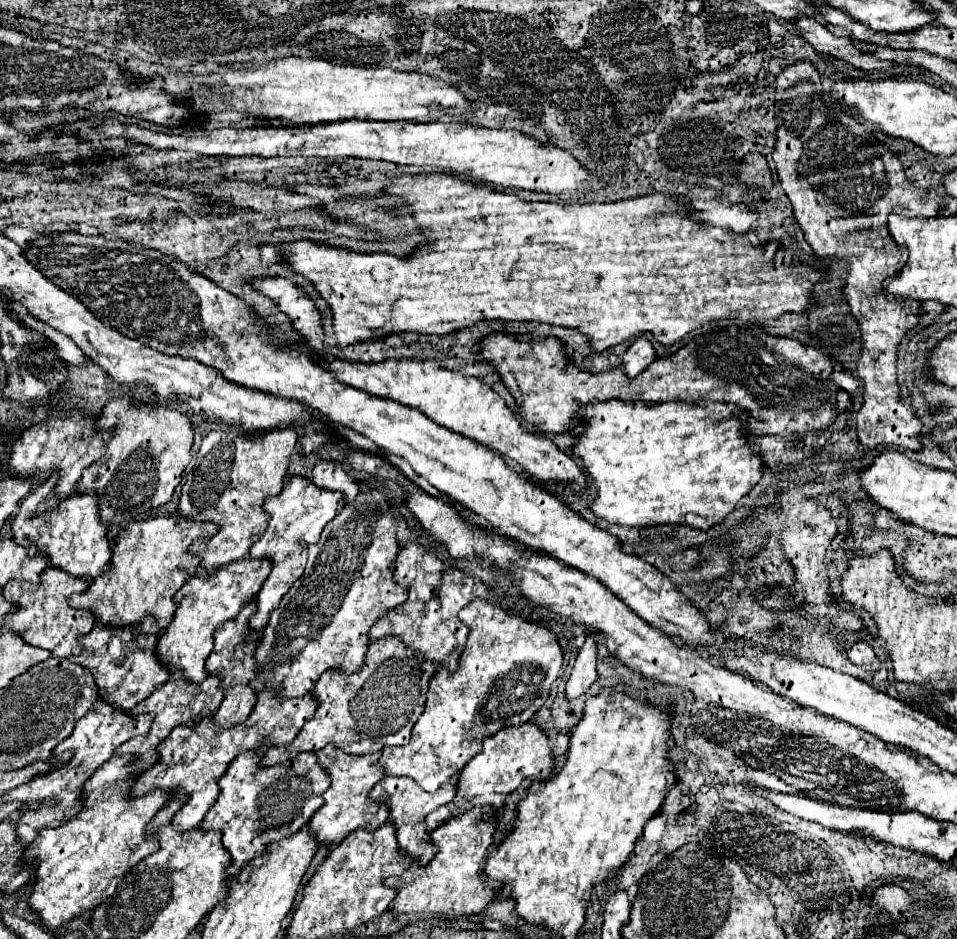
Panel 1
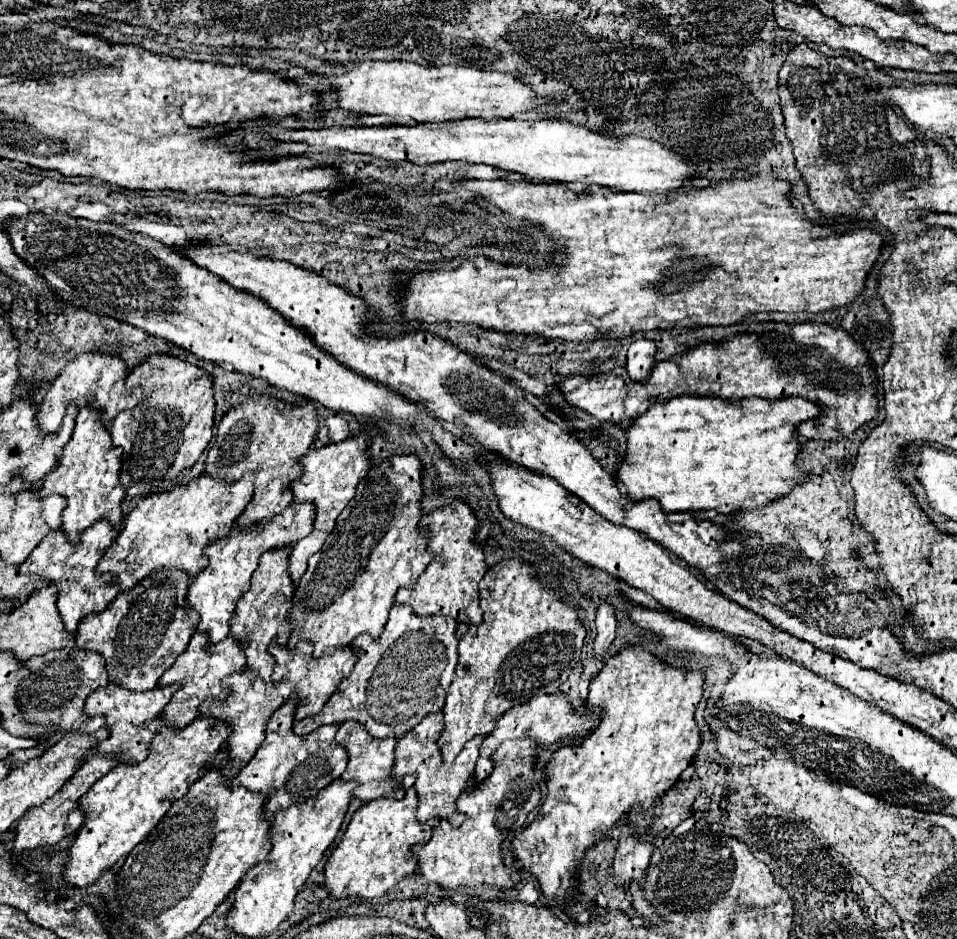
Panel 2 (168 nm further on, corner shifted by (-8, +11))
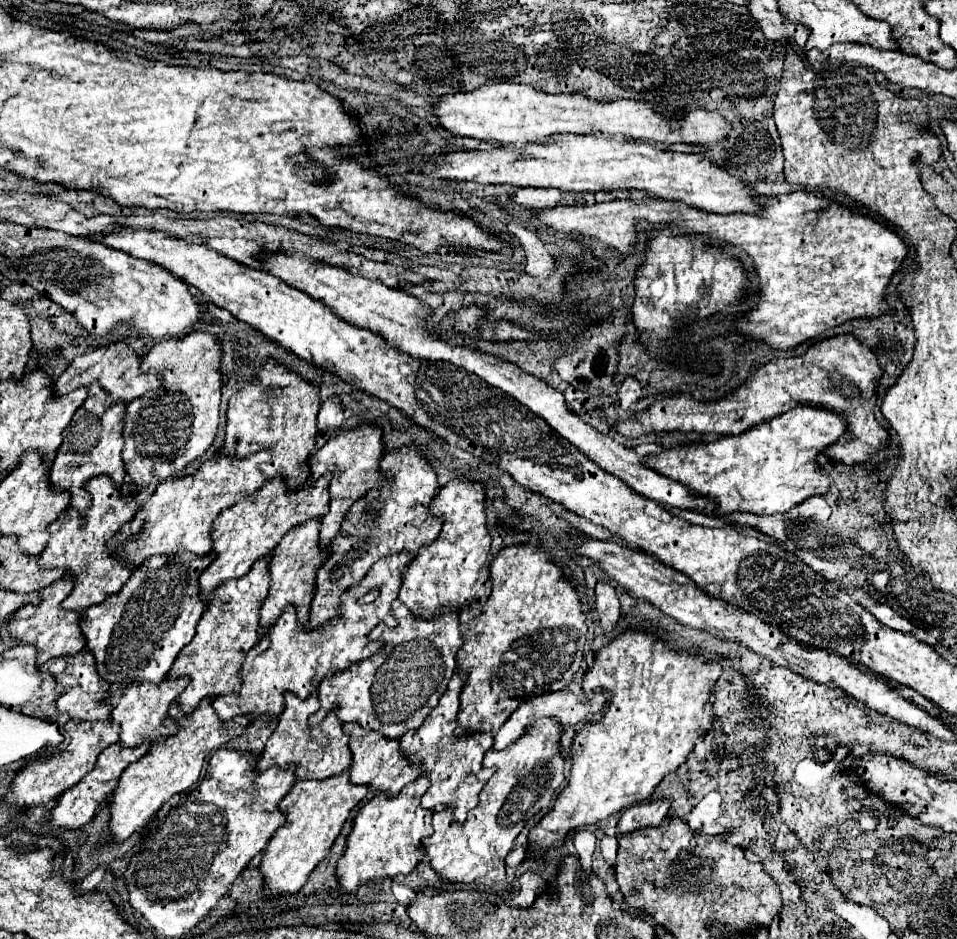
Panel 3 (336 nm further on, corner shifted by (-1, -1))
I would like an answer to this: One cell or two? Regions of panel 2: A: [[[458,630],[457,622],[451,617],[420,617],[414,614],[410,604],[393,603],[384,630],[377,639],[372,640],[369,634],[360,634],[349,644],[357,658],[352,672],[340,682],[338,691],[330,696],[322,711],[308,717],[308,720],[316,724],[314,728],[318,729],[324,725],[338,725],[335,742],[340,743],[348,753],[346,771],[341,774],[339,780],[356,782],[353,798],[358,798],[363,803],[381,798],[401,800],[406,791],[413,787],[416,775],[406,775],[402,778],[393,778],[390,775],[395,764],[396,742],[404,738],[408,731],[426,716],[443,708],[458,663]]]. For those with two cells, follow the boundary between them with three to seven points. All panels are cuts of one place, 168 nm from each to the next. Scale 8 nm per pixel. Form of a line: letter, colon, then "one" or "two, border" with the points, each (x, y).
A: two, border (339, 727), (345, 721), (357, 721), (374, 737), (391, 736), (397, 740)

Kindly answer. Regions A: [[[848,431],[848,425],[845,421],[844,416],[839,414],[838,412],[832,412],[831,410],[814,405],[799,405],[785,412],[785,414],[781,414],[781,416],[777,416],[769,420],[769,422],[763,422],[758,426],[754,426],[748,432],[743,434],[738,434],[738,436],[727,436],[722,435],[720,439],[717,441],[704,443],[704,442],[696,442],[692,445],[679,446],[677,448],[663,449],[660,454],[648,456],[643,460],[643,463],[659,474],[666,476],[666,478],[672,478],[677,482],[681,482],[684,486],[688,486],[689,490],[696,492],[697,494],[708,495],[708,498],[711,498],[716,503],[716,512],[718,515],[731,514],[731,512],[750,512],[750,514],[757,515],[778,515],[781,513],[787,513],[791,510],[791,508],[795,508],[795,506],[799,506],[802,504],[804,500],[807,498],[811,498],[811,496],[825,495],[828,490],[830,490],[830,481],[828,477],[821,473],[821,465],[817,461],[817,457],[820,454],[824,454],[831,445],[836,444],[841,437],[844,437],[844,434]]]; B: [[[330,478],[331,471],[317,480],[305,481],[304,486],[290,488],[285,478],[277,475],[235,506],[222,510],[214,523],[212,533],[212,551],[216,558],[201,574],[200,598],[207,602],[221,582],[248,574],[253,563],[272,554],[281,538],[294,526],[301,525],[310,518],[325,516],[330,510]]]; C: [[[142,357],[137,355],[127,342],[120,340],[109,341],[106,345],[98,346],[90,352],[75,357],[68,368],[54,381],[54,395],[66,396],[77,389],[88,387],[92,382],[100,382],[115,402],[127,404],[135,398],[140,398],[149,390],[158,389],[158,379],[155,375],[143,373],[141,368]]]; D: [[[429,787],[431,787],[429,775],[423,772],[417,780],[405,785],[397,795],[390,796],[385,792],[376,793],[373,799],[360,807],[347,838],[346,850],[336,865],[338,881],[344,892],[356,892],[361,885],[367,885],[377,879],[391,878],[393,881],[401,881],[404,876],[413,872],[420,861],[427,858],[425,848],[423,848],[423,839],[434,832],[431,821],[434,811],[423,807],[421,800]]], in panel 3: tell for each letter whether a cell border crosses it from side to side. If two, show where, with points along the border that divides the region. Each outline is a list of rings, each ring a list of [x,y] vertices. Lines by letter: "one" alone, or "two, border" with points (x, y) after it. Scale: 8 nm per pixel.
A: one
B: one
C: one
D: one

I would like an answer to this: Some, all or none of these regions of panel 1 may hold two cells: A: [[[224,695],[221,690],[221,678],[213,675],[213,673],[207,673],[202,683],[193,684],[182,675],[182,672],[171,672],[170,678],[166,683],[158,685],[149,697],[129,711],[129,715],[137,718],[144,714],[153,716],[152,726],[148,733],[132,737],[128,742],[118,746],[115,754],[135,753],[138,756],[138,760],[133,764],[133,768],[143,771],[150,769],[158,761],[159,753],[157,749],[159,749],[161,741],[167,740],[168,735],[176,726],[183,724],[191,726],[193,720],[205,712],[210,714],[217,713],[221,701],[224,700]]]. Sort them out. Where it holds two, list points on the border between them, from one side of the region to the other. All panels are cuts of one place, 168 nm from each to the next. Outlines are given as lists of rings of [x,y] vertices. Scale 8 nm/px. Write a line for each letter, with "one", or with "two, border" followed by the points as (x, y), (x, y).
A: one

